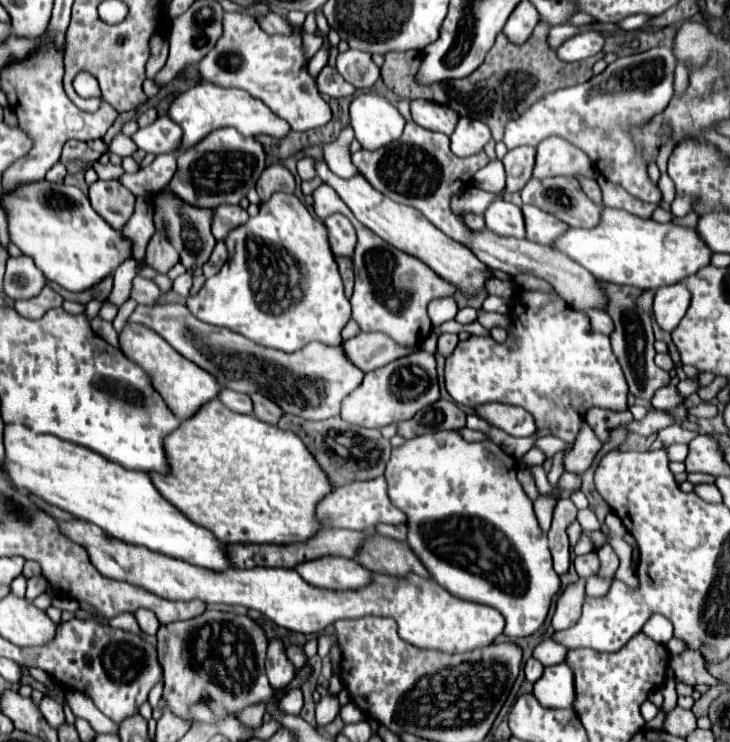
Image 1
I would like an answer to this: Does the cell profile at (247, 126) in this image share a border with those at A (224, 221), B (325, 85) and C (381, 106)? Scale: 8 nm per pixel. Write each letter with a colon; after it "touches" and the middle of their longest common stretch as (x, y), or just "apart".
A: apart
B: apart
C: apart

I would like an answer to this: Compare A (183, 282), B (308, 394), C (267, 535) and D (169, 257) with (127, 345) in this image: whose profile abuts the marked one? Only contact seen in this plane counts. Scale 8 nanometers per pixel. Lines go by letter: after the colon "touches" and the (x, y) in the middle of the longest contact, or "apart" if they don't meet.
A: apart
B: touches (178, 351)
C: touches (198, 409)
D: apart

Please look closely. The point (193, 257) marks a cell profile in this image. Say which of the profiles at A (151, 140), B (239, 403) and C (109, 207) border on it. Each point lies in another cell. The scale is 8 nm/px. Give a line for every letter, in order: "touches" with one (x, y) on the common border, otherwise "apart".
A: apart
B: apart
C: apart

